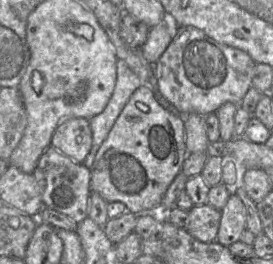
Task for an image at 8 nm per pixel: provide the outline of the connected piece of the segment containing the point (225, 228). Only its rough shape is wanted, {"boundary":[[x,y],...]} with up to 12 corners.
{"boundary":[[231,193],[216,241],[229,247],[245,230],[245,206]]}

